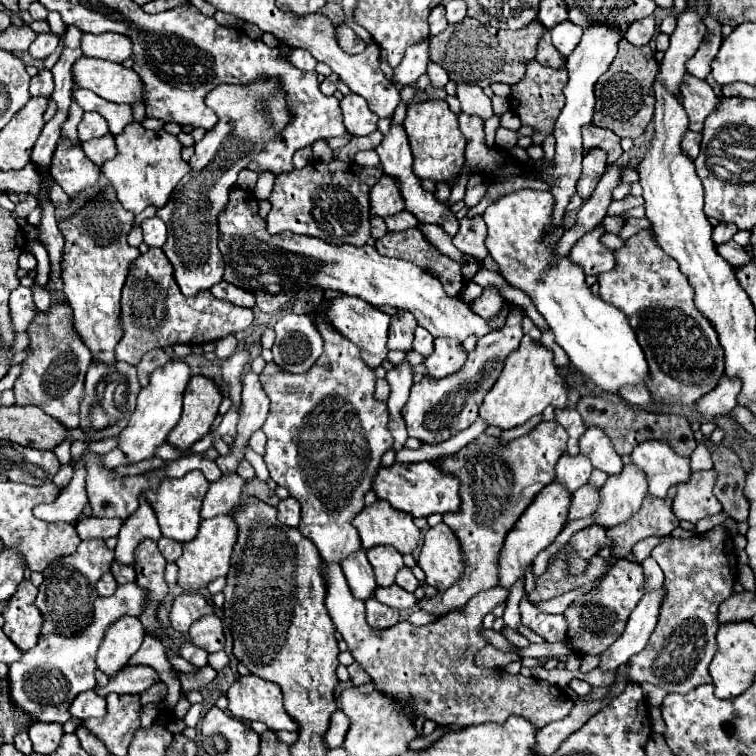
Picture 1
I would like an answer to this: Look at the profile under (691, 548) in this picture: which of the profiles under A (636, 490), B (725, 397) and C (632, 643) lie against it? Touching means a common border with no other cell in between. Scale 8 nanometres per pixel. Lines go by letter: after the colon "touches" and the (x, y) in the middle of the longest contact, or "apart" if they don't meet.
A: apart
B: apart
C: touches (655, 625)

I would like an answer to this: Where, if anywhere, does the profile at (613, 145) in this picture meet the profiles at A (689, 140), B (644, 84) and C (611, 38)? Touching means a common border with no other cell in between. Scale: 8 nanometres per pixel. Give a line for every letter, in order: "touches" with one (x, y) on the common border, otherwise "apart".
A: apart
B: touches (607, 129)
C: touches (581, 137)

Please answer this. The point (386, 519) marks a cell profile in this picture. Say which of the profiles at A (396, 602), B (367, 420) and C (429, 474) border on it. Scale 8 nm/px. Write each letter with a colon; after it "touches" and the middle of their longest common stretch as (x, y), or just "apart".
A: apart
B: touches (356, 528)
C: touches (396, 508)

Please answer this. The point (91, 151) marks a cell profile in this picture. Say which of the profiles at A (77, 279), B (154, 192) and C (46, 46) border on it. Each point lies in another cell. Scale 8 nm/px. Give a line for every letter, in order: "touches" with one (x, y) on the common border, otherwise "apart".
A: apart
B: touches (116, 152)
C: apart

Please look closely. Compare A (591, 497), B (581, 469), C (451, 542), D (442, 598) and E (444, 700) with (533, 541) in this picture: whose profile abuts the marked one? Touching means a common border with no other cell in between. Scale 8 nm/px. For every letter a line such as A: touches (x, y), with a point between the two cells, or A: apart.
A: touches (569, 507)
B: touches (562, 486)
C: apart
D: touches (514, 526)
E: touches (503, 587)

